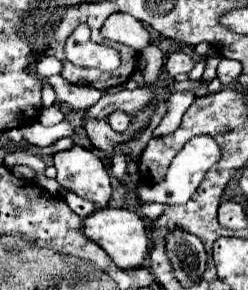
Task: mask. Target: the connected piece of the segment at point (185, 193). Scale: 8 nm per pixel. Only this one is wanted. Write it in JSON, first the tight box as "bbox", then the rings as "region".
{"bbox":[138,136,220,204],"region":[[[196,136],[184,144],[184,148],[174,156],[174,162],[168,168],[168,174],[164,182],[154,184],[154,186],[140,186],[138,188],[138,198],[142,202],[164,202],[164,204],[186,204],[192,194],[196,192],[198,184],[204,180],[206,172],[220,162],[220,146],[212,136]]]}

